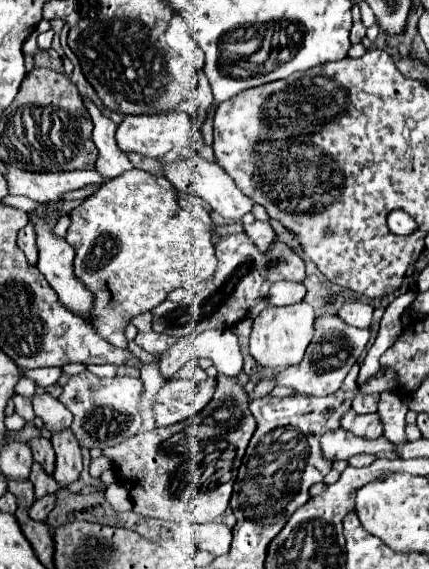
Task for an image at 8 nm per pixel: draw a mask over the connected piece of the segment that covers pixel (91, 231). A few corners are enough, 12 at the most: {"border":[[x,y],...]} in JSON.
{"border":[[133,168],[71,210],[91,326],[131,316],[219,264],[167,178]]}

